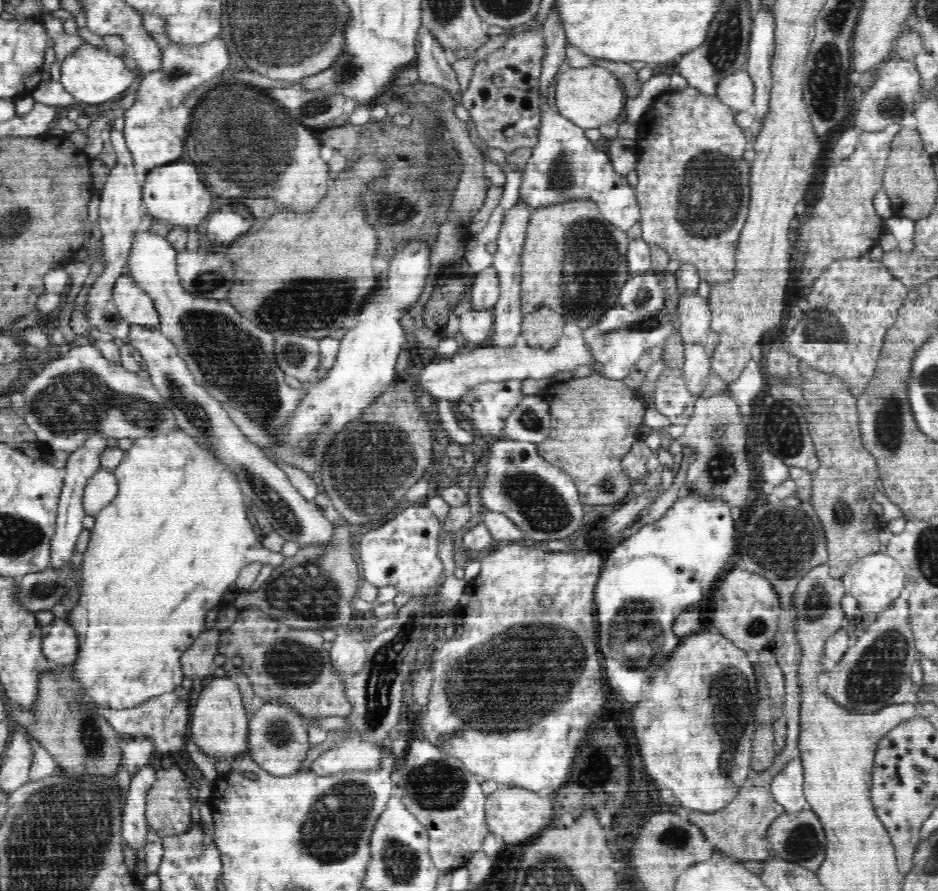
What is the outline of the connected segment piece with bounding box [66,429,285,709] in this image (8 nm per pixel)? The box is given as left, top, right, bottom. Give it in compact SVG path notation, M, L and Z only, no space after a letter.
M170 429L166 433L156 433L151 436L138 437L133 445L124 452L118 468L114 471L118 481L118 492L112 503L108 503L95 515L95 525L91 529L91 540L86 552L83 553L81 564L81 589L78 604L68 614L66 620L72 621L77 636L80 637L80 650L74 664L76 677L84 684L86 694L93 699L93 705L112 709L136 708L137 705L160 696L165 692L172 692L183 679L180 658L184 652L194 644L194 640L206 629L206 614L215 606L225 605L222 598L224 592L234 586L240 571L252 562L263 565L272 564L276 568L284 562L282 553L274 553L266 549L254 527L246 518L244 507L244 493L236 473L216 457L212 449L202 448L200 443L190 433L182 429Z

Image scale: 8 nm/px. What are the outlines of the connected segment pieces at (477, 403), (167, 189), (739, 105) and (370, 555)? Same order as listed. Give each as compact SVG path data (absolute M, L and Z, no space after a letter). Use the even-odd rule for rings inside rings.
M522 380L482 382L458 400L458 416L464 416L487 439L503 438L505 418L522 402Z
M176 160L142 173L142 177L144 179L143 206L147 218L160 218L171 222L176 227L186 228L186 226L201 224L210 215L212 195L210 192L212 191L204 183L201 172L194 164Z
M746 69L725 76L717 88L716 97L735 112L751 111L755 86Z
M422 502L407 503L393 513L377 529L370 529L361 538L360 560L363 579L377 588L392 585L398 594L409 592L414 597L431 599L443 579L444 563L438 556L439 522Z

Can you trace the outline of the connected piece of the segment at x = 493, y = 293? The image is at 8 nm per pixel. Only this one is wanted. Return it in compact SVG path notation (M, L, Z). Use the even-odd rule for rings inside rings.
M490 266L469 281L467 297L472 302L472 311L492 311L499 300L499 277L495 268Z

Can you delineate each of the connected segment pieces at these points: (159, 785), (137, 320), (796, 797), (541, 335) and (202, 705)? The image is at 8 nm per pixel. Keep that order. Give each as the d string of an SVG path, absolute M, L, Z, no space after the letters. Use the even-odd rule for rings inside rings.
M175 765L168 768L168 770L161 769L156 774L156 782L148 792L146 792L146 821L148 827L158 832L160 838L165 836L178 836L186 834L192 828L191 808L192 799L190 798L190 788L192 782L186 777Z
M127 273L116 280L113 302L126 323L159 330L161 319L154 307L154 302Z
M799 757L794 758L772 782L771 793L783 806L785 813L800 813L810 809L803 793L803 766Z
M540 307L537 311L523 315L522 337L527 346L550 350L558 345L563 336L566 322L557 312L547 307Z
M228 676L215 677L205 686L190 717L190 738L211 762L226 758L242 759L250 753L249 715L245 711L238 685Z

